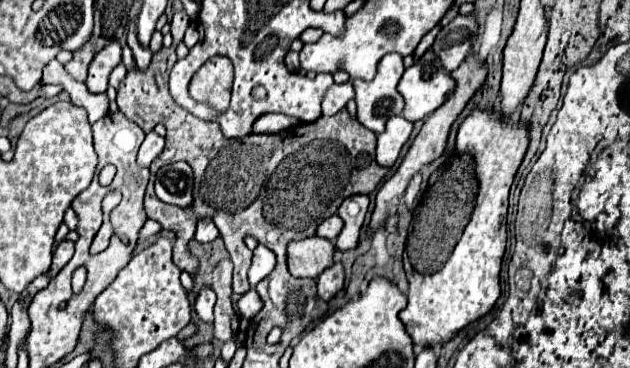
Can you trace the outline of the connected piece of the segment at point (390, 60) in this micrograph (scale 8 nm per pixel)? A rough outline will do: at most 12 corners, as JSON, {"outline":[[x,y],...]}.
{"outline":[[403,56],[353,80],[357,120],[375,134],[403,112]]}

